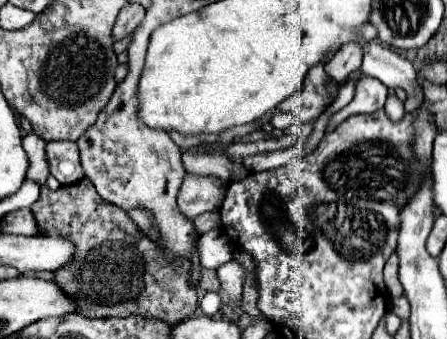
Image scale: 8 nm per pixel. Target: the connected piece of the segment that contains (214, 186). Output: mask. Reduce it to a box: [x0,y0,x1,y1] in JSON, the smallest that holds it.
[178,175,226,219]

